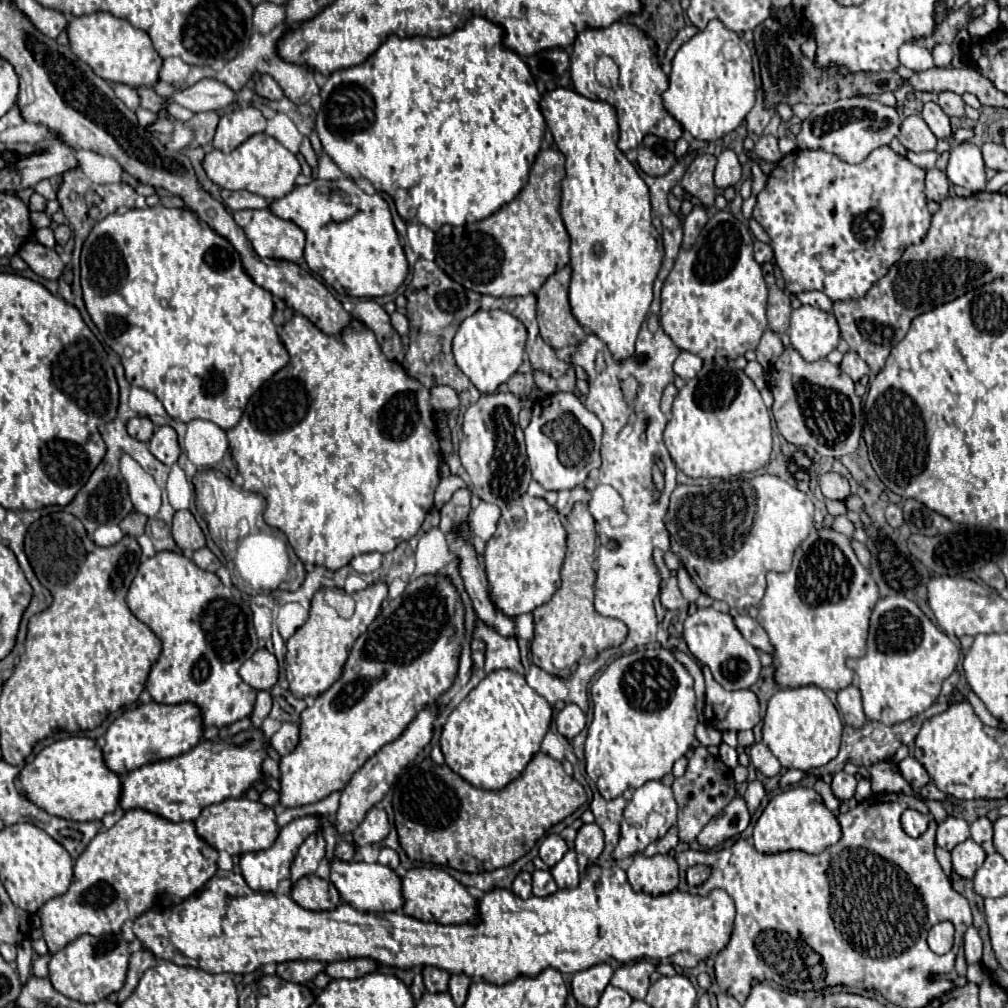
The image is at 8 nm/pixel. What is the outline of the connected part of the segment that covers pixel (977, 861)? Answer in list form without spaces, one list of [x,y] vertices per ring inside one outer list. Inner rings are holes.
[[[966,839],[964,843],[958,843],[952,849],[952,869],[956,875],[964,879],[972,879],[976,869],[984,863],[984,859],[986,859],[984,849],[972,839]]]

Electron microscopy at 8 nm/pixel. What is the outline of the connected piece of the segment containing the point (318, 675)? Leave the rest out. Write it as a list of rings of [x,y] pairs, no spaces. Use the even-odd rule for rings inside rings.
[[[376,581],[370,587],[352,593],[356,601],[356,611],[350,619],[340,617],[326,601],[324,601],[324,589],[320,589],[310,607],[308,621],[286,641],[286,679],[290,683],[290,691],[294,697],[302,699],[306,695],[318,697],[324,693],[340,675],[344,669],[344,663],[350,655],[350,649],[354,641],[368,629],[368,625],[376,619],[382,601],[388,597],[388,587],[384,581]]]

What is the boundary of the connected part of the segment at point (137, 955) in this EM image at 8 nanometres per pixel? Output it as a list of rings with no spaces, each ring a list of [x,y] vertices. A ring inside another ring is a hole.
[[[138,949],[138,951],[134,951],[132,953],[132,957],[130,957],[130,969],[128,969],[128,979],[126,979],[126,985],[118,991],[118,993],[114,993],[114,995],[110,995],[108,999],[112,999],[114,1003],[122,1003],[134,989],[136,989],[136,983],[140,981],[140,977],[142,977],[142,973],[146,971],[146,969],[150,969],[150,967],[154,967],[158,963],[158,957],[152,953],[152,951],[148,951],[148,949]]]

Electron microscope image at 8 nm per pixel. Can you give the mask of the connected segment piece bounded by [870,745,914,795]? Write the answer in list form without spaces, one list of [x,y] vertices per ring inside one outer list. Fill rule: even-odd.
[[[902,745],[892,759],[872,765],[872,769],[870,769],[870,783],[872,783],[872,791],[874,793],[904,793],[904,795],[914,795],[912,787],[904,781],[904,777],[898,771],[898,763],[908,755],[908,747]]]

